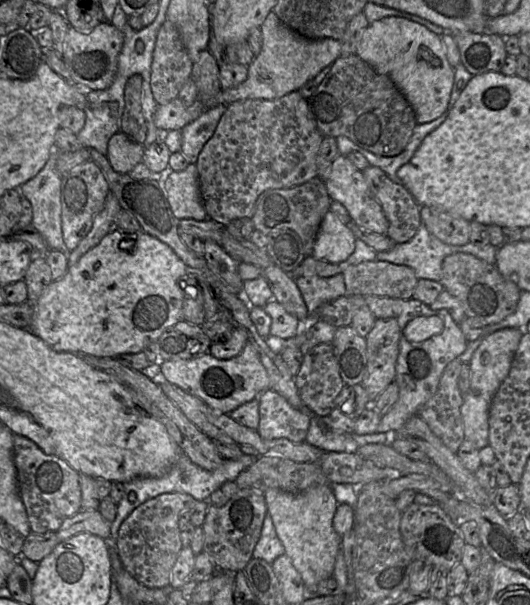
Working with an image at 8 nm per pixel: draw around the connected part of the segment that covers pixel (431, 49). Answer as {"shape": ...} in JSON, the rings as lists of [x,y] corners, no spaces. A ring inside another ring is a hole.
{"shape":[[[386,17],[366,27],[356,55],[379,74],[389,77],[412,106],[416,122],[426,124],[447,110],[454,83],[454,68],[446,56],[446,46],[440,36],[425,26],[402,17]]]}

